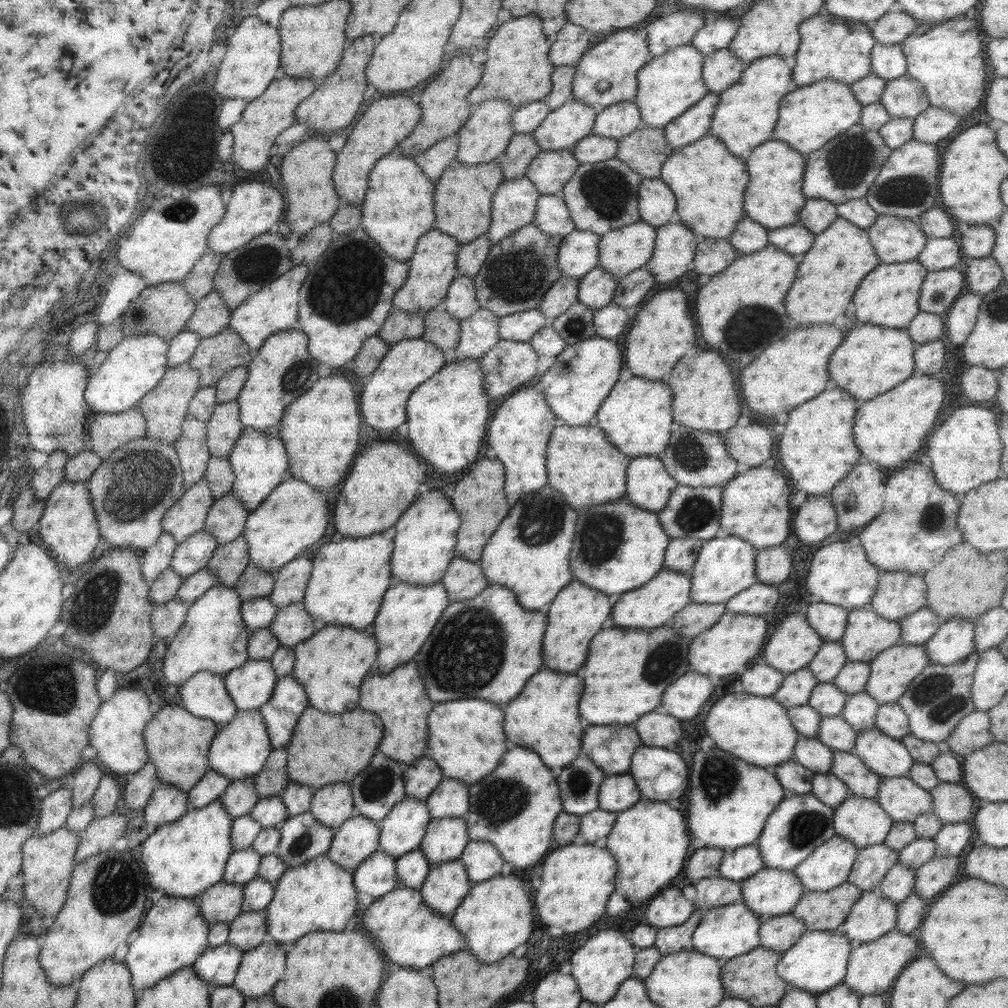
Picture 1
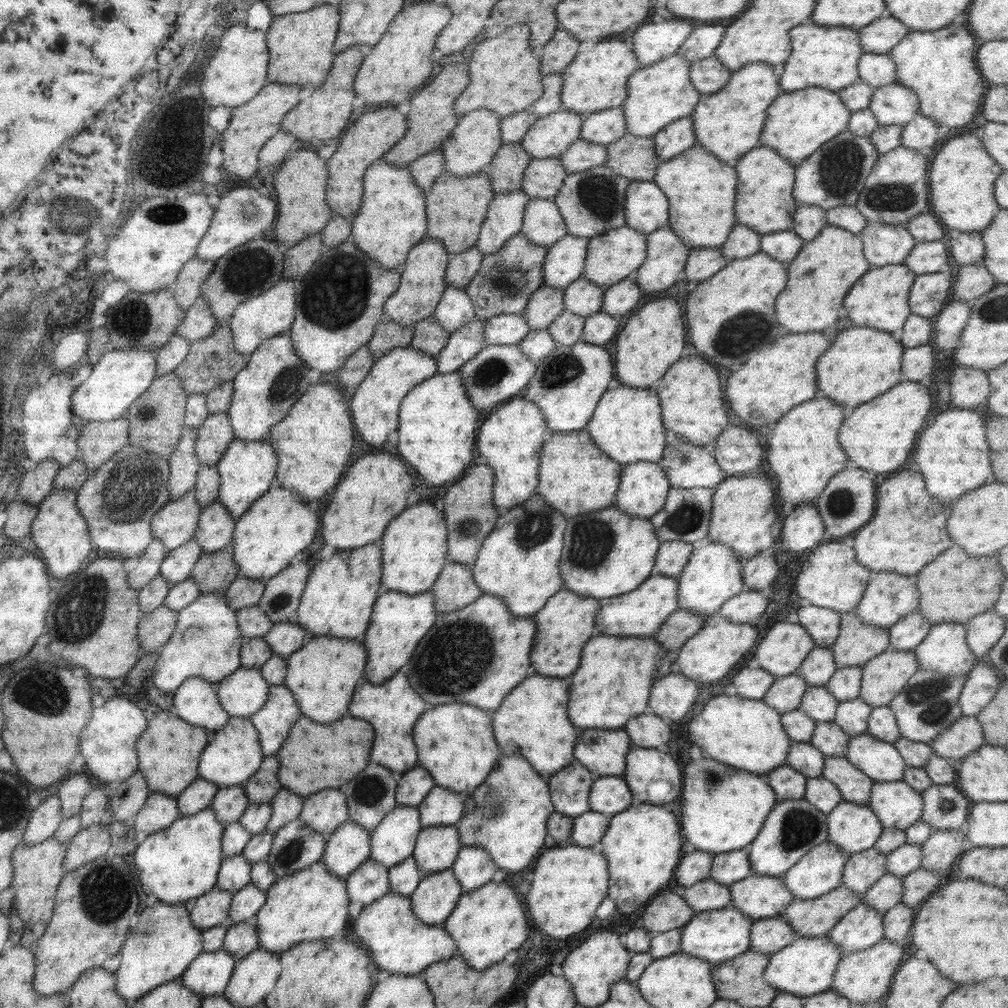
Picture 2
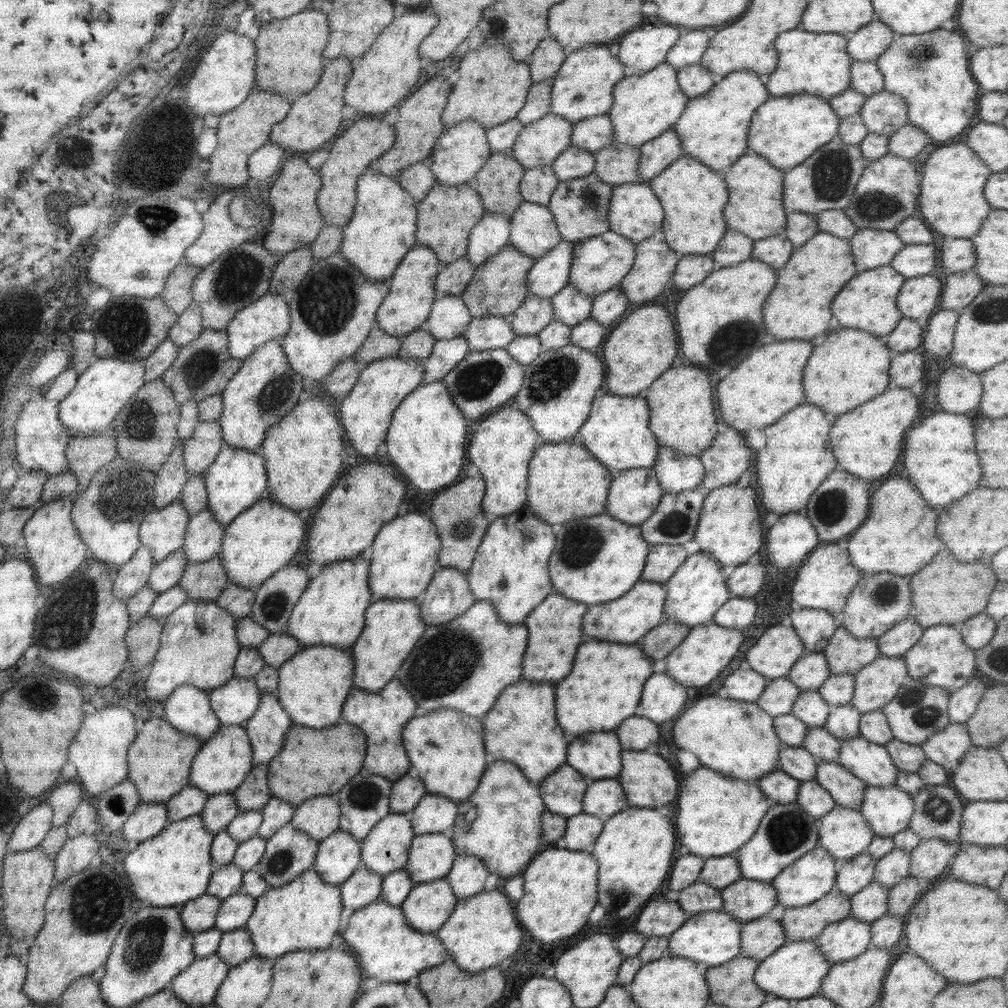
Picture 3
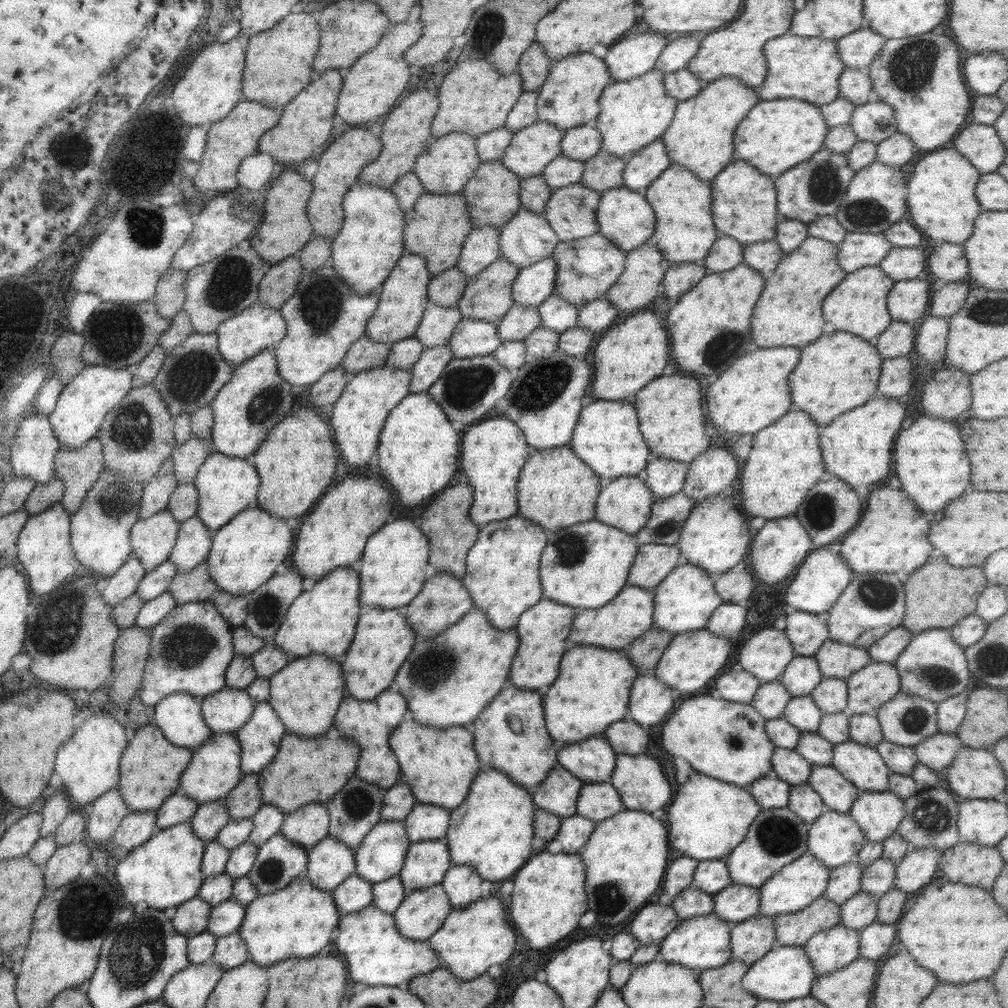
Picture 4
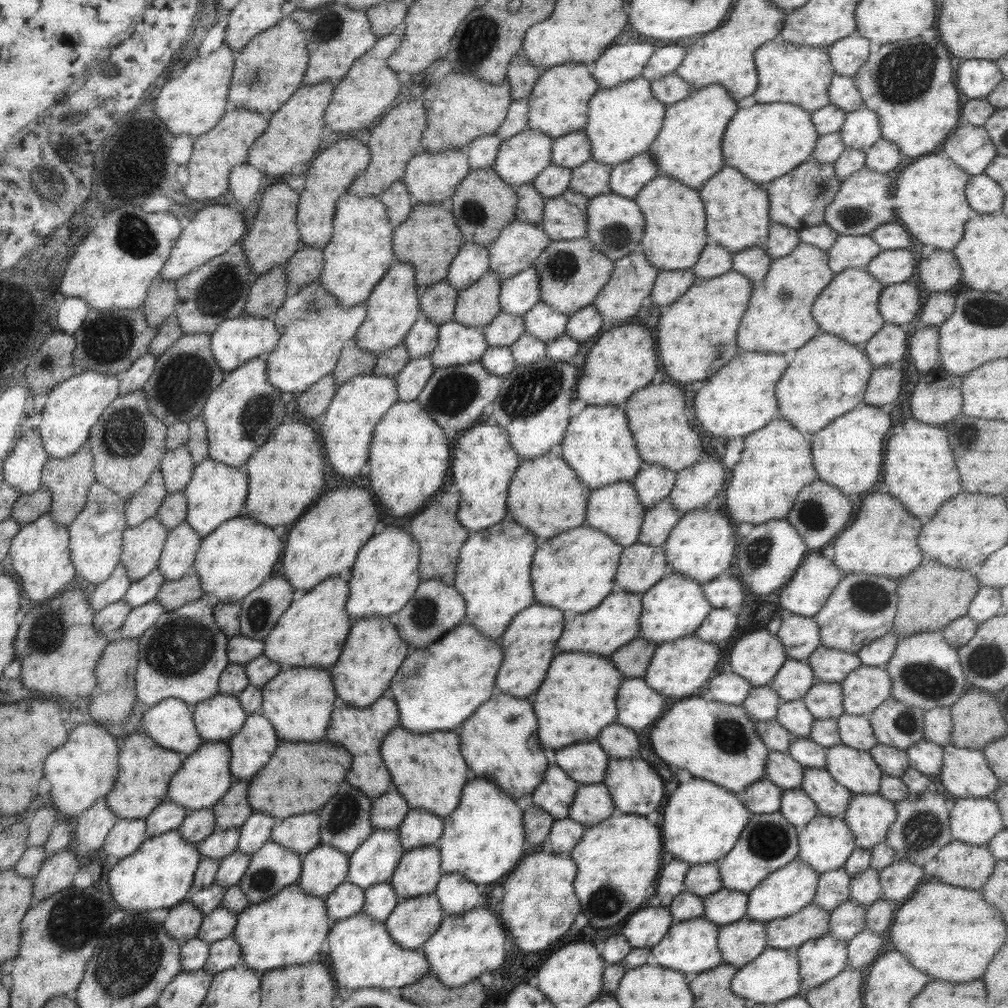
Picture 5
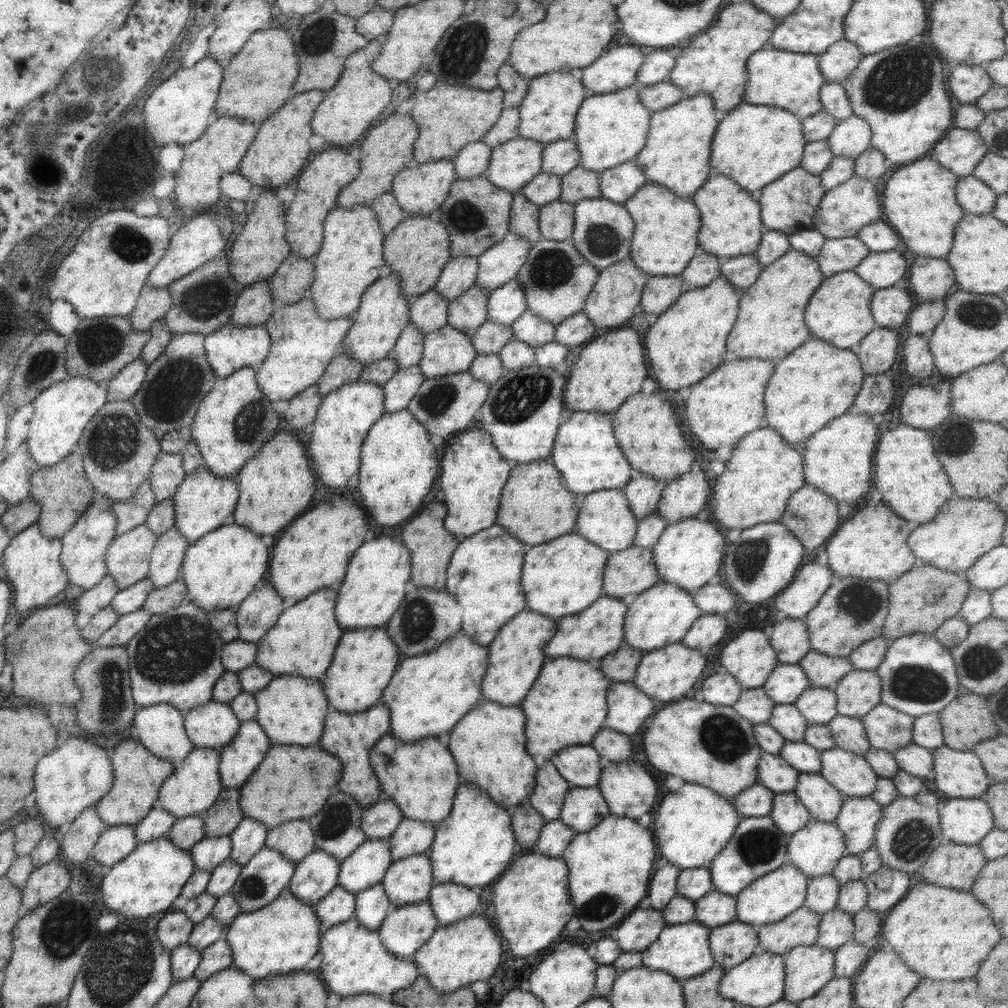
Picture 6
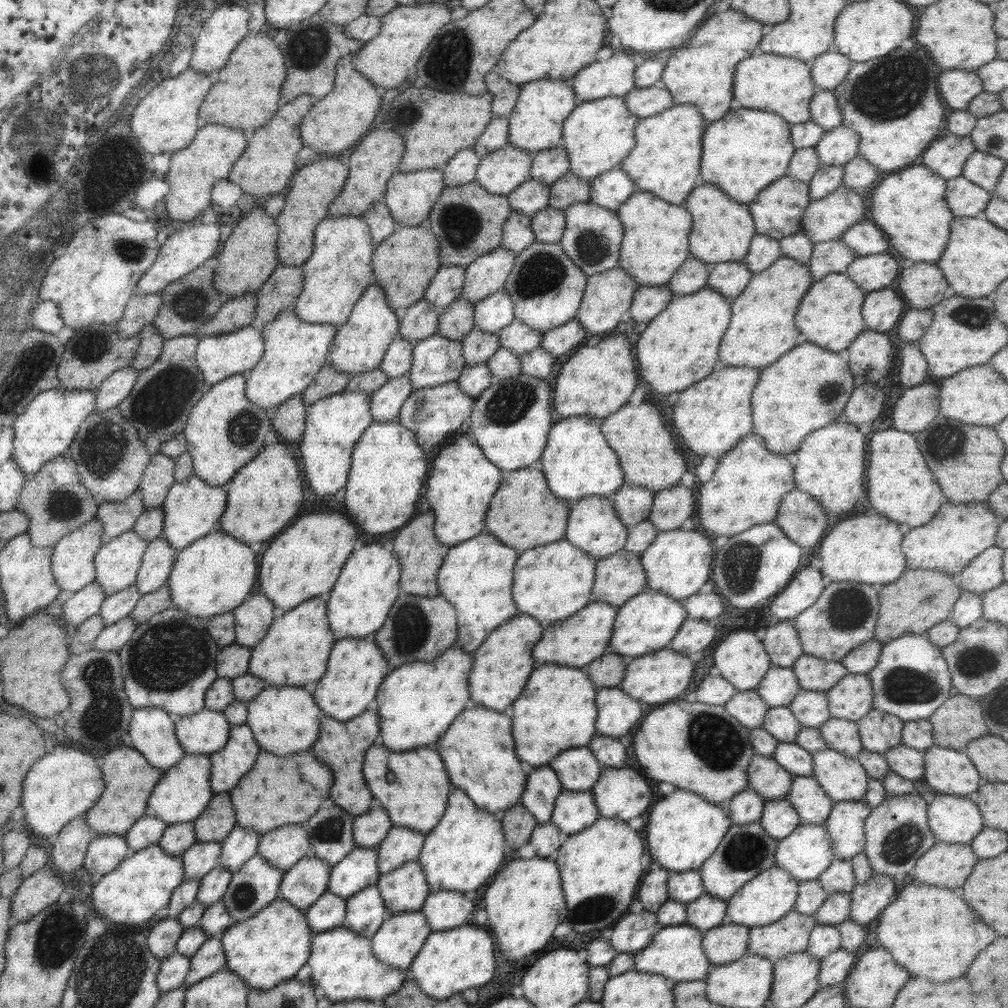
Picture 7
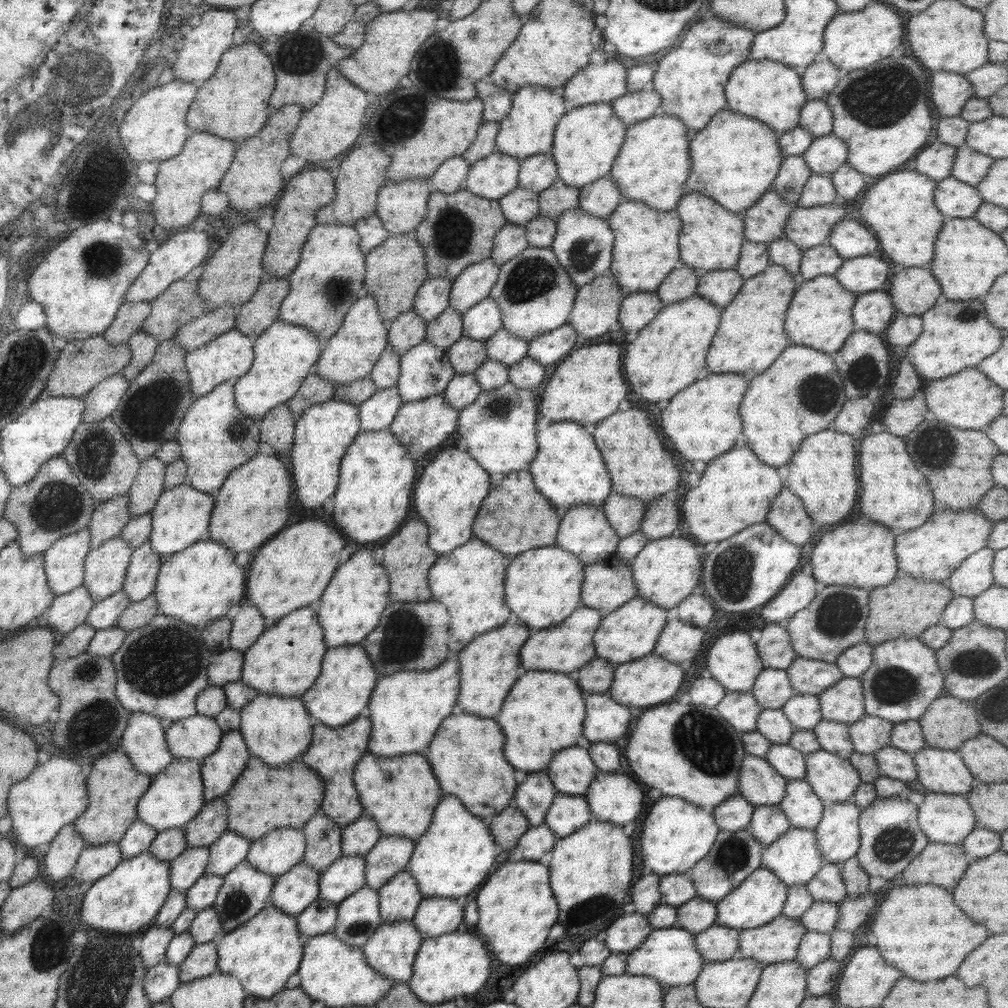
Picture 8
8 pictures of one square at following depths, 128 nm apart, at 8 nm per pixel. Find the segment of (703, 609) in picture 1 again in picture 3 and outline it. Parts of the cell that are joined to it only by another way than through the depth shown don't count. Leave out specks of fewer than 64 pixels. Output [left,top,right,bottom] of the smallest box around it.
[634,620,689,660]

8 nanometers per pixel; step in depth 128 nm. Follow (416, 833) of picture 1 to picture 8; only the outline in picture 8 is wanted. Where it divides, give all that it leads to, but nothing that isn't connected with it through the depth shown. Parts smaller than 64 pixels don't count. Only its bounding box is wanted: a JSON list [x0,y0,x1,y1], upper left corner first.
[318,856,365,904]

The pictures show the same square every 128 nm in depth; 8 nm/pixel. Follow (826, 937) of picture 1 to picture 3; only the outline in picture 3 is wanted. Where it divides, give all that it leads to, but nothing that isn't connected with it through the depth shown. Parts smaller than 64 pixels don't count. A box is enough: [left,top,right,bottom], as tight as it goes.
[753,942,833,1002]

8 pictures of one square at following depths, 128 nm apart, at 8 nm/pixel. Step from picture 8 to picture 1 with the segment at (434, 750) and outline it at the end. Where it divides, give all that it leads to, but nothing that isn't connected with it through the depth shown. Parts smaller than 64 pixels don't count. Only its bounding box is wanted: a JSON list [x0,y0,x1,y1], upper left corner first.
[503,669,584,778]

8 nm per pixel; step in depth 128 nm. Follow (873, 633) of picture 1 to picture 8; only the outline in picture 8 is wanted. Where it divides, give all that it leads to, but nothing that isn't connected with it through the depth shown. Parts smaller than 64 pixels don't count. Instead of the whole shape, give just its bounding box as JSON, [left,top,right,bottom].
[784,657,843,695]

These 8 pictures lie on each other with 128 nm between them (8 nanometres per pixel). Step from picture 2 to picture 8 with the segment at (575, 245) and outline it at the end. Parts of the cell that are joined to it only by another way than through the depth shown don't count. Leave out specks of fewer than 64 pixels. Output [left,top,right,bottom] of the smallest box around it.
[461,297,501,341]

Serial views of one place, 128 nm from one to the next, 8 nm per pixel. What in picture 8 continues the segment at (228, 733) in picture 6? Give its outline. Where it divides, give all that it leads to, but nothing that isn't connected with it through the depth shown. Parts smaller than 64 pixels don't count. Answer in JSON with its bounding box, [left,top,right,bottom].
[165,714,222,763]

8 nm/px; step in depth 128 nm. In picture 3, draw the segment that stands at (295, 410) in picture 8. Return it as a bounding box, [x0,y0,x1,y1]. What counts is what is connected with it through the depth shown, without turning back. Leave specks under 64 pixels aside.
[352,324,401,363]

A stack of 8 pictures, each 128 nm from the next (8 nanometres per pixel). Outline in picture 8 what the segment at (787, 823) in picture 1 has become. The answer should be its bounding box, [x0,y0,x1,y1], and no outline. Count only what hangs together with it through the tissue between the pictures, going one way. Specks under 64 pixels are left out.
[685,829,765,903]

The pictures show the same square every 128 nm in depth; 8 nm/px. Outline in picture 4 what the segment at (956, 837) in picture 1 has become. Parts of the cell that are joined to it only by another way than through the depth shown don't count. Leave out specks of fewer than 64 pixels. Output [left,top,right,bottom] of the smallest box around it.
[892,848,941,895]

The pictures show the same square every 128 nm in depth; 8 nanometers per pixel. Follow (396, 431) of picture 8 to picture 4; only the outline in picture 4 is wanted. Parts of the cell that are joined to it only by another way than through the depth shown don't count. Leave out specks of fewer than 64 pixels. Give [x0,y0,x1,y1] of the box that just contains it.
[426,353,513,433]

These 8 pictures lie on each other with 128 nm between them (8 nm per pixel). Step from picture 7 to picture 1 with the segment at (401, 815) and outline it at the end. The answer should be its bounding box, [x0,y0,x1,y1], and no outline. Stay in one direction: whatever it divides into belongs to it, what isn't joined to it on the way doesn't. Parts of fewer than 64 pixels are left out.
[423,700,510,784]

